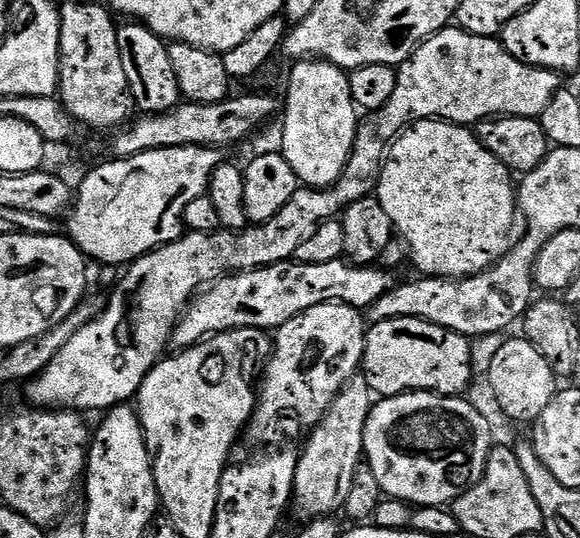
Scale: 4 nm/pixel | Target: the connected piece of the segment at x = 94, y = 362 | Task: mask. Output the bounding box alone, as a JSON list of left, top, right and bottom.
[28,26,563,414]

